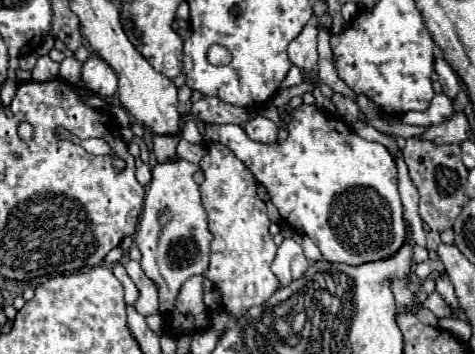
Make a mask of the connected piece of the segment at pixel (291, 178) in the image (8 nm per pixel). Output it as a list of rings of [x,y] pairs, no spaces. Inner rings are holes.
[[[300,105],[298,109],[292,111],[290,115],[290,121],[288,121],[288,137],[282,141],[282,143],[260,143],[260,141],[252,141],[244,129],[240,125],[206,125],[206,139],[210,141],[218,141],[218,143],[224,143],[226,147],[230,147],[234,151],[234,155],[252,171],[252,175],[256,177],[256,181],[260,181],[268,195],[270,195],[270,201],[276,205],[276,209],[280,211],[282,219],[300,235],[308,235],[320,249],[322,257],[326,261],[334,261],[334,263],[346,263],[346,265],[360,265],[360,263],[368,263],[368,261],[378,261],[378,259],[384,259],[384,257],[390,257],[392,253],[396,253],[404,239],[406,239],[406,223],[404,223],[404,215],[402,215],[402,203],[400,203],[400,195],[398,195],[398,185],[396,185],[396,163],[390,155],[390,151],[382,145],[382,143],[374,143],[374,141],[366,141],[362,137],[358,137],[342,119],[338,117],[328,117],[326,113],[322,113],[316,105]]]

